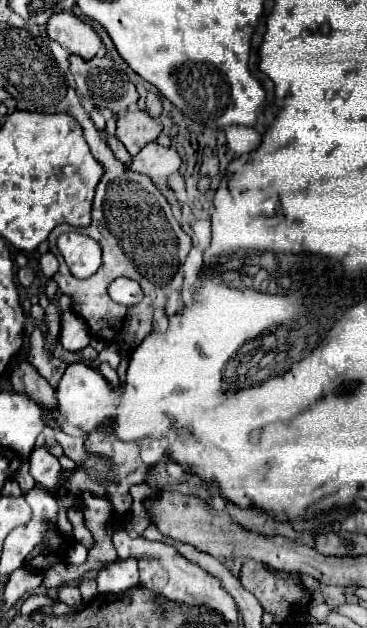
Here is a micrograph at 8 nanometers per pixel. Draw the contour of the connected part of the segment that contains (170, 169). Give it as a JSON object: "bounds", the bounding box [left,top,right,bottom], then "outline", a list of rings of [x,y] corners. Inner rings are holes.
{"bounds":[129,142,181,180],"outline":[[[157,142],[147,144],[129,164],[129,170],[141,172],[153,180],[169,178],[181,166],[181,158],[175,148],[163,148]]]}

